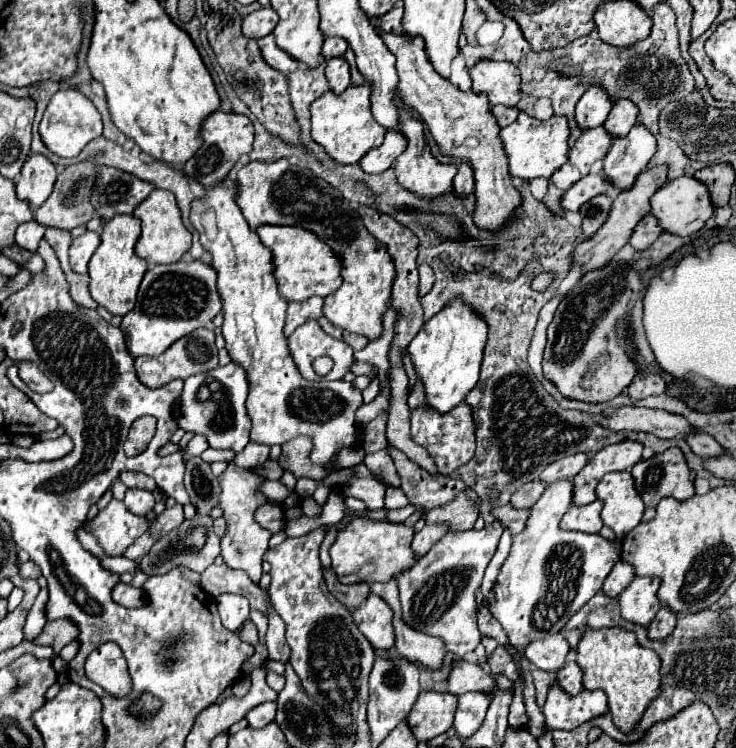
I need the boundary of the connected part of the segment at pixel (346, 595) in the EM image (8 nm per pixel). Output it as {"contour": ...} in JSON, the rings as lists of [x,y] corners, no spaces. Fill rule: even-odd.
{"contour":[[[325,569],[325,581],[327,581],[327,589],[329,593],[339,599],[345,607],[355,609],[359,607],[367,595],[369,595],[369,583],[353,583],[353,585],[345,585],[337,579],[337,575],[329,569]]]}

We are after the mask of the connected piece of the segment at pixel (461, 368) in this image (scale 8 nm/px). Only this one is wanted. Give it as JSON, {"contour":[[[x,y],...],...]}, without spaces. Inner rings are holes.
{"contour":[[[453,299],[441,309],[433,319],[425,321],[421,331],[409,343],[409,353],[413,357],[413,365],[417,375],[425,383],[427,403],[435,407],[439,413],[445,413],[459,405],[465,395],[475,387],[481,369],[481,355],[485,351],[487,339],[487,323],[461,299]]]}

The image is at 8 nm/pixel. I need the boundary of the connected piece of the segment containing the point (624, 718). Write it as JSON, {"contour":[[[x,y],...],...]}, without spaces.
{"contour":[[[621,627],[585,629],[581,643],[577,645],[577,663],[583,669],[583,687],[603,689],[607,693],[613,723],[621,731],[631,731],[641,719],[647,705],[659,695],[659,655],[651,649],[641,647],[633,631]]]}

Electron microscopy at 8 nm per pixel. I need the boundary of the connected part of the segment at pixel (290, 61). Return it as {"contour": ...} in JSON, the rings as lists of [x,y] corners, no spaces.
{"contour":[[[267,35],[263,39],[259,39],[259,47],[261,47],[261,53],[265,57],[265,61],[275,67],[277,71],[283,71],[283,73],[293,73],[301,63],[293,57],[289,57],[289,53],[281,51],[277,45],[275,45],[275,39],[273,35]]]}

